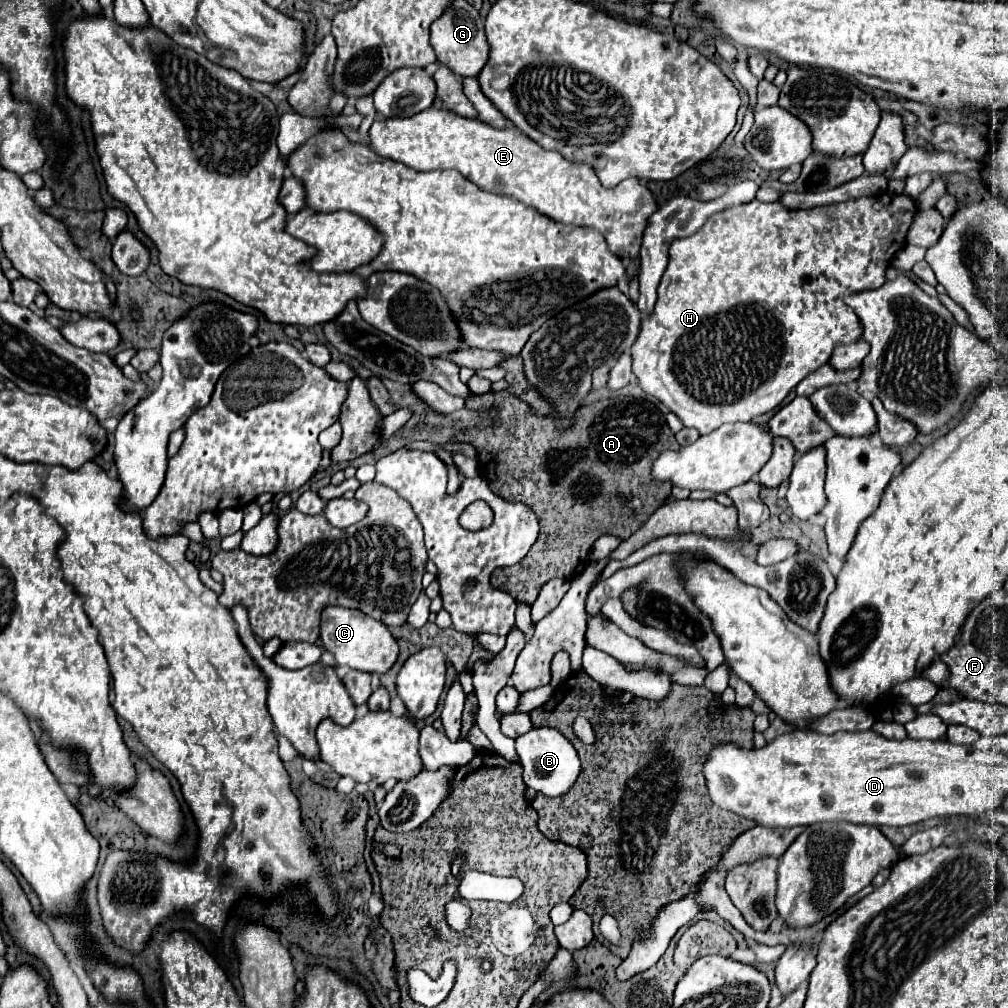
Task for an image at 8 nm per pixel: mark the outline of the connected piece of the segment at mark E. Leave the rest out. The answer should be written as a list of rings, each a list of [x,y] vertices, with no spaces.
[[[431,107],[413,117],[405,117],[405,119],[395,117],[395,119],[385,119],[385,121],[375,121],[369,129],[369,141],[371,141],[369,147],[379,157],[399,161],[417,171],[455,169],[463,177],[467,177],[471,183],[475,183],[477,187],[489,193],[515,197],[523,201],[527,207],[537,209],[539,213],[543,213],[545,217],[553,221],[561,221],[565,225],[575,225],[575,227],[593,227],[605,237],[607,249],[621,259],[631,259],[631,261],[639,259],[647,219],[653,215],[653,211],[657,211],[657,201],[653,193],[645,185],[641,185],[639,179],[635,177],[621,181],[613,189],[605,189],[589,165],[575,165],[575,163],[565,161],[557,151],[547,151],[535,145],[519,129],[515,127],[495,129],[495,127],[489,127],[487,123],[481,123],[479,119],[465,119],[447,109]]]

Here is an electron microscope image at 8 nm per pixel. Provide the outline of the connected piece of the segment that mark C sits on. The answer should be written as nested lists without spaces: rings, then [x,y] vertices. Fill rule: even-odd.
[[[325,607],[321,613],[321,641],[323,647],[335,655],[337,665],[349,665],[357,671],[367,673],[385,673],[391,669],[399,655],[397,641],[385,625],[377,619],[369,619],[363,611],[343,609],[343,607]]]

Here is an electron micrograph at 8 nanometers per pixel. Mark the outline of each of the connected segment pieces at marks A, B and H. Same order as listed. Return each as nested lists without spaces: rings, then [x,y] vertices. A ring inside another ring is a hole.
[[[485,393],[473,395],[465,401],[469,409],[483,409],[499,405],[499,421],[489,429],[473,429],[457,435],[457,441],[469,441],[479,451],[479,475],[487,477],[491,489],[509,501],[527,503],[539,519],[539,539],[531,551],[511,567],[495,569],[491,585],[507,591],[519,603],[535,603],[539,587],[547,579],[575,579],[589,565],[589,551],[601,535],[613,535],[617,539],[629,539],[671,495],[671,483],[655,481],[651,475],[651,463],[667,449],[679,449],[675,433],[669,429],[665,415],[649,401],[635,397],[615,397],[581,407],[575,423],[567,431],[557,431],[553,415],[533,415],[529,407],[511,393]]]
[[[537,727],[537,729],[531,729],[529,733],[521,735],[517,739],[517,755],[519,755],[519,763],[523,765],[525,785],[547,797],[559,797],[559,795],[569,793],[581,771],[581,761],[579,761],[577,749],[559,729]]]
[[[885,191],[877,197],[861,197],[845,203],[833,203],[829,207],[813,207],[807,211],[789,211],[777,201],[759,203],[753,199],[747,205],[731,207],[711,215],[697,233],[675,239],[669,247],[669,265],[659,285],[659,299],[653,307],[653,313],[641,319],[641,331],[631,347],[633,375],[637,377],[639,387],[645,393],[657,397],[669,411],[673,411],[681,419],[685,427],[699,429],[701,435],[707,435],[725,423],[751,421],[753,417],[773,411],[797,387],[799,381],[803,381],[807,375],[811,375],[811,371],[817,371],[831,359],[831,351],[835,351],[839,343],[855,343],[855,339],[863,339],[859,317],[851,311],[851,307],[845,305],[845,297],[859,291],[877,289],[885,283],[885,271],[895,253],[905,246],[905,235],[915,211],[917,207],[913,199]]]

